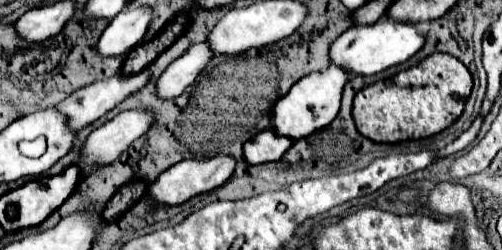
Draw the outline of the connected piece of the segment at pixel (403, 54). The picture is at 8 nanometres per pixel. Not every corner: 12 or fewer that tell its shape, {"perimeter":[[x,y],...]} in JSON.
{"perimeter":[[418,23],[352,25],[330,61],[354,75],[404,63],[424,45]]}

